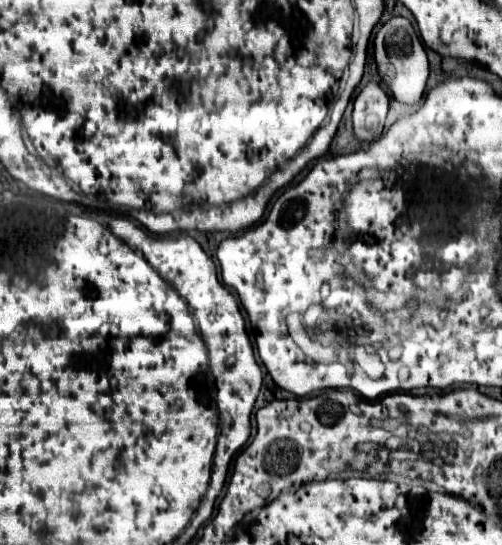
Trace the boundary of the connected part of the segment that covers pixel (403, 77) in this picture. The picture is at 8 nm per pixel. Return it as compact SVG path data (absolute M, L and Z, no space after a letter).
M393 16L377 30L377 34L375 34L375 62L377 62L379 76L389 86L395 100L399 100L403 104L417 104L421 100L425 84L427 84L427 76L429 76L429 62L427 62L425 48L407 18Z

